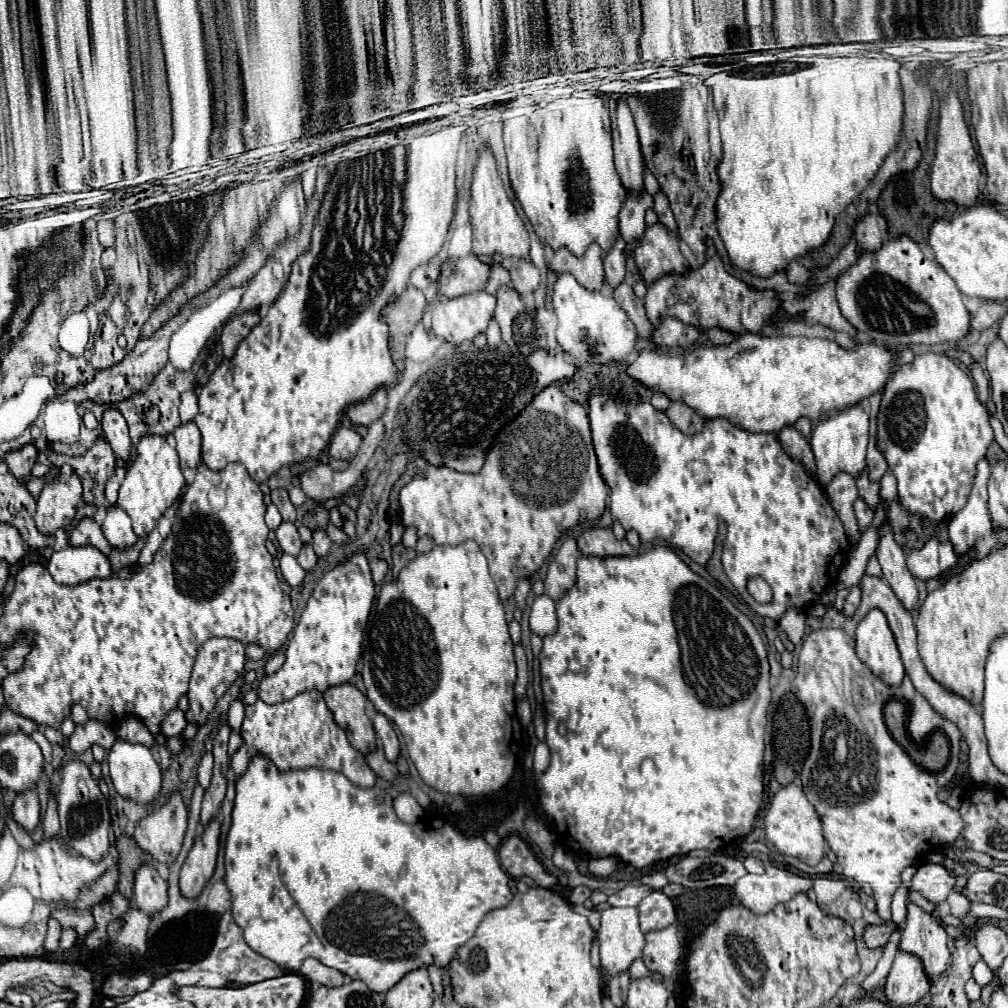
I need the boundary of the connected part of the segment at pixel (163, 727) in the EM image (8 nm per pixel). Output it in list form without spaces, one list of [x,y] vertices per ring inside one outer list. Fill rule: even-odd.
[[[172,710],[164,720],[162,720],[162,724],[160,724],[160,734],[162,736],[178,736],[182,730],[184,730],[184,726],[186,726],[188,722],[186,722],[186,718],[184,718],[184,712],[182,710]]]

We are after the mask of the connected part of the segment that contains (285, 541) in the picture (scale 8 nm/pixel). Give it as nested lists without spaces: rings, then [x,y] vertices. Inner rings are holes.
[[[282,522],[282,524],[278,526],[278,530],[276,530],[276,540],[278,540],[280,548],[282,548],[286,554],[292,554],[292,556],[296,556],[296,554],[300,552],[300,548],[302,548],[302,540],[300,540],[300,536],[298,536],[298,532],[296,532],[296,526],[290,524],[290,522]]]

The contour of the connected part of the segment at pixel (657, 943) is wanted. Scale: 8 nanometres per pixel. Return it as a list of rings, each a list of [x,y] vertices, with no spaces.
[[[668,926],[664,930],[646,934],[642,960],[650,972],[658,972],[664,978],[668,978],[678,968],[680,954],[682,954],[682,944],[678,940],[676,926]]]

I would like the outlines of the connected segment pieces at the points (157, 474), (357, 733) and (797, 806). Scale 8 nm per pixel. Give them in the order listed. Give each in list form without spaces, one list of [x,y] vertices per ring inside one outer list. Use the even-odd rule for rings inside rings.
[[[146,434],[138,442],[136,456],[126,464],[126,478],[120,486],[116,506],[122,508],[132,518],[132,528],[136,536],[148,536],[156,528],[158,518],[180,496],[184,486],[186,480],[178,466],[176,450],[166,442],[166,438],[156,438],[156,434]]]
[[[354,684],[332,686],[324,692],[324,702],[334,714],[334,722],[348,734],[350,744],[362,754],[376,748],[372,722],[364,714],[366,696]]]
[[[788,784],[776,792],[776,796],[770,802],[770,810],[766,814],[766,820],[764,820],[764,830],[766,830],[766,838],[782,854],[796,856],[810,866],[816,866],[824,858],[826,840],[822,836],[820,818],[798,784]]]

